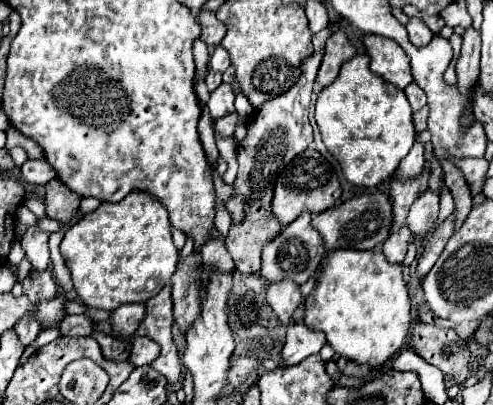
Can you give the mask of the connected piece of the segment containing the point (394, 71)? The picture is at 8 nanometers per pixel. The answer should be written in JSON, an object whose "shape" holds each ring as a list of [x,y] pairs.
{"shape":[[[365,35],[363,45],[367,49],[367,55],[371,59],[371,71],[385,81],[397,85],[399,89],[405,89],[413,77],[411,77],[411,65],[405,55],[405,51],[393,43],[391,39],[385,39],[381,35]]]}

